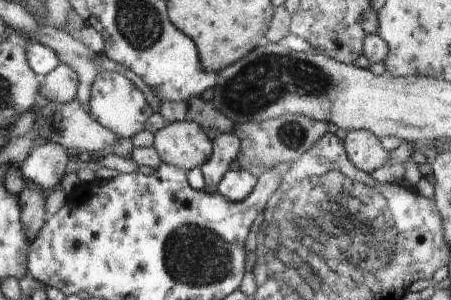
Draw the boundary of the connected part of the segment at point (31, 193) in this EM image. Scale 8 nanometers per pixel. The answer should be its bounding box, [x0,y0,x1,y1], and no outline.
[20,184,48,241]

